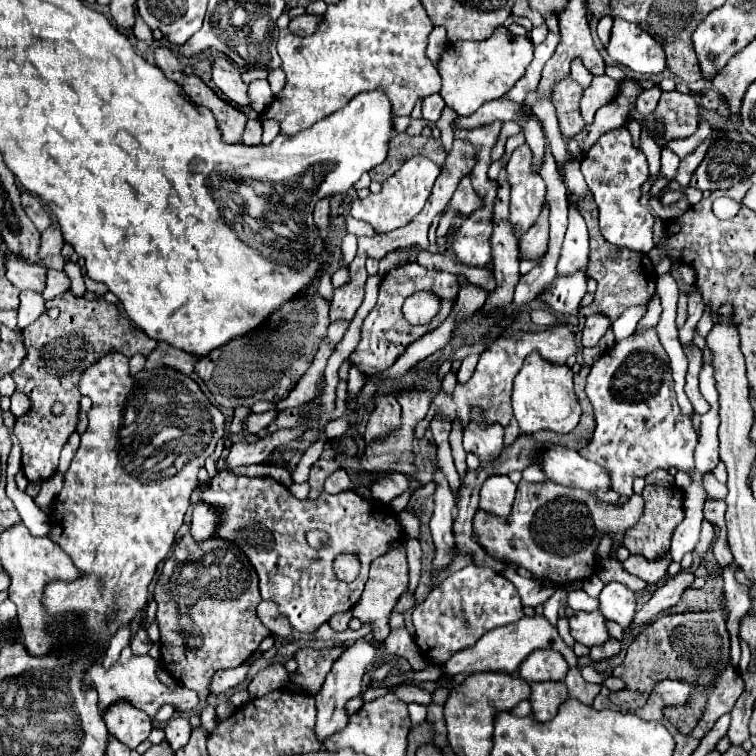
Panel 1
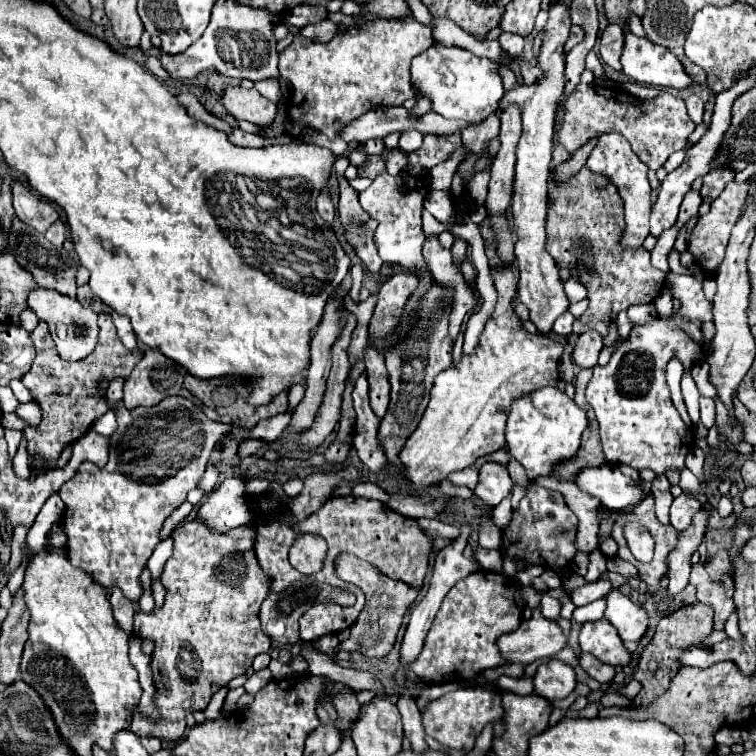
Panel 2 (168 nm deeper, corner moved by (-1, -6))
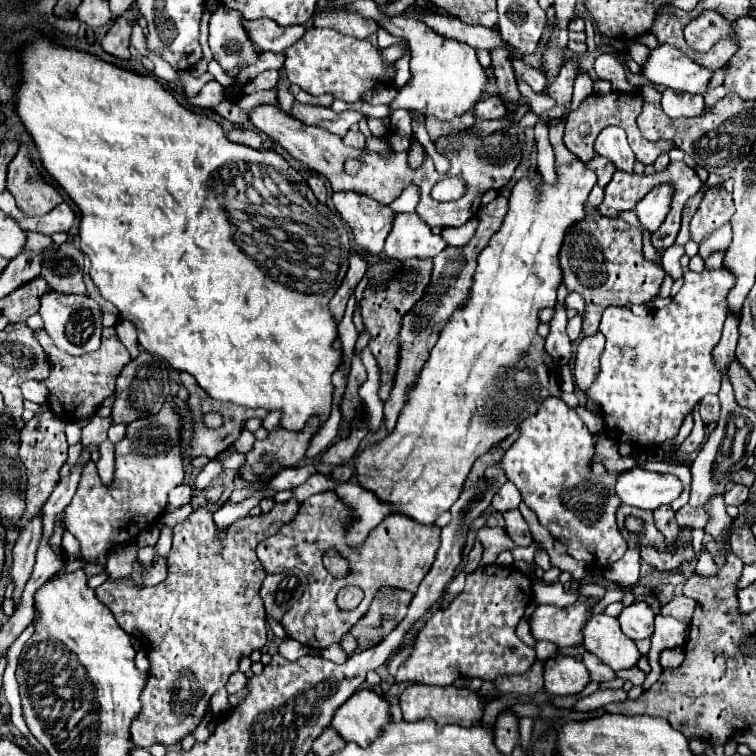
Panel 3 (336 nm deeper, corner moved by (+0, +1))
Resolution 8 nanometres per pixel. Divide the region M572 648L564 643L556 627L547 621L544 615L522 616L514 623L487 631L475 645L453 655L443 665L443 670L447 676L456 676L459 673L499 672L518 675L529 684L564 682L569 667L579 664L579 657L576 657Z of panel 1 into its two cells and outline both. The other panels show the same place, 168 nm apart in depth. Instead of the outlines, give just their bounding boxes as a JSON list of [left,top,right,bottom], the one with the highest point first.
[[443,615,579,676],[516,649,569,682]]

